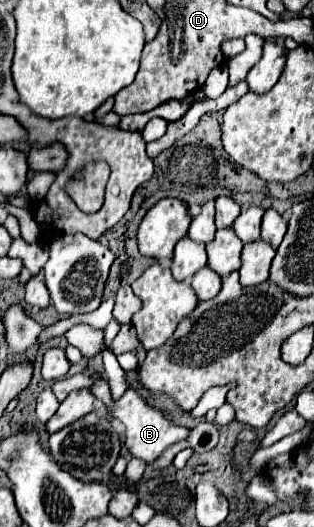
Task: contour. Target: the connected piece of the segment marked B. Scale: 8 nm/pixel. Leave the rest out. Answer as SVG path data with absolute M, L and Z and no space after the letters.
M95 377L91 392L97 399L98 396L101 397L107 410L113 414L115 419L119 419L125 424L125 428L127 428L127 440L125 440L127 450L129 450L133 456L143 458L143 460L149 462L149 464L151 464L153 460L157 460L169 446L177 444L179 440L185 440L185 438L189 436L189 432L191 432L189 428L173 426L171 422L167 422L165 416L163 416L155 406L151 406L151 404L139 394L137 388L129 388L129 390L125 392L125 396L113 404L107 382L102 378Z

